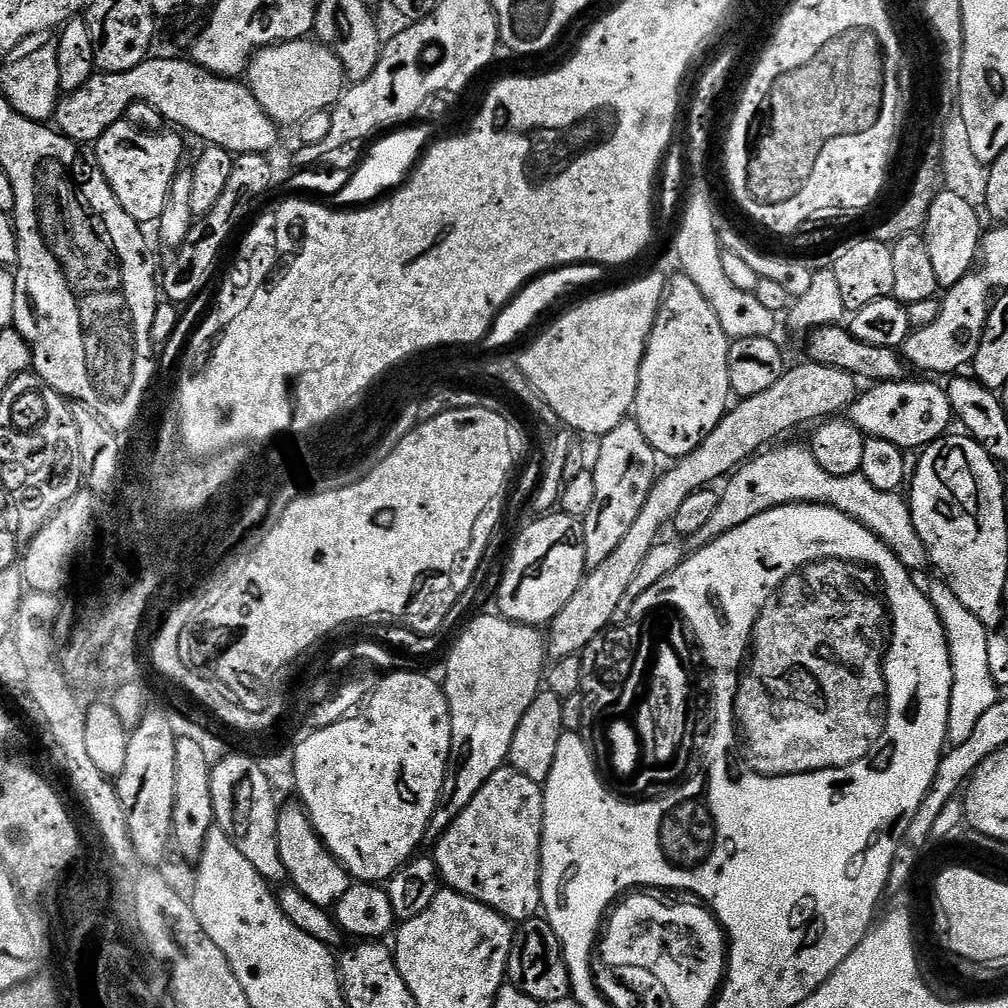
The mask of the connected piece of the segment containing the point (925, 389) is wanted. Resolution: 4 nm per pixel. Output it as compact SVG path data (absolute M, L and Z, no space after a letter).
M885 380L871 385L869 392L861 391L847 409L847 419L865 437L886 438L894 446L905 450L923 450L939 440L954 424L952 407L947 391L936 384L927 384L924 380Z

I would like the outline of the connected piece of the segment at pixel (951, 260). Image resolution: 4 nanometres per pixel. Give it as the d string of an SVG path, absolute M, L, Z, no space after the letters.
M940 190L929 208L928 219L924 223L922 235L930 246L930 263L934 266L934 278L938 278L940 288L953 288L966 273L973 271L980 254L982 227L981 213L960 196L959 191Z

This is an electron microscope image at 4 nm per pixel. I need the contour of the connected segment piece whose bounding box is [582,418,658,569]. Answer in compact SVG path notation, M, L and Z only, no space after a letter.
M625 418L614 430L610 430L606 435L599 437L600 449L596 452L596 465L591 465L590 471L594 478L594 503L590 506L588 513L583 516L584 526L584 562L589 569L602 566L614 550L618 550L618 542L626 538L626 530L634 524L634 518L642 512L642 506L650 494L652 485L656 483L658 467L658 453L652 449L650 442L642 434L642 430L636 425L635 419Z

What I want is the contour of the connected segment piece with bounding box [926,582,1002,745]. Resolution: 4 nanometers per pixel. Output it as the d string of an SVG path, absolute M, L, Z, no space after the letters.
M947 583L932 584L926 588L926 595L932 601L936 612L940 616L940 621L944 623L944 632L948 636L948 652L952 655L952 694L950 696L950 714L948 715L948 740L953 745L966 742L970 738L970 733L974 731L974 726L978 726L978 720L990 706L994 706L996 701L1001 699L1001 689L995 682L991 674L991 660L988 653L988 637L990 629L958 598Z

